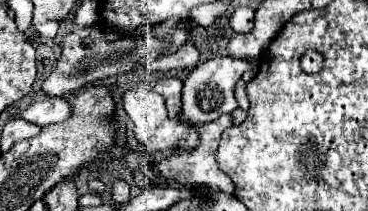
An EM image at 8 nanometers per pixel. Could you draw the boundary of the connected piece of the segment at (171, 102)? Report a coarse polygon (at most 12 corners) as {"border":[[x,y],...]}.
{"border":[[159,79],[153,89],[165,97],[167,115],[181,115],[181,83]]}

